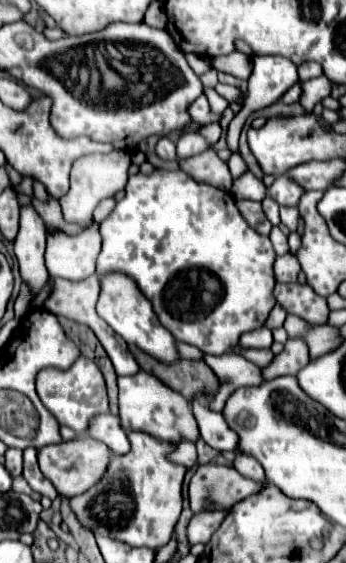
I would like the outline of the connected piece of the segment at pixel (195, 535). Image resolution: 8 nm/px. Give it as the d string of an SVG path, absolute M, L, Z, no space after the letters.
M219 510L195 514L195 516L191 518L189 526L187 526L187 542L189 542L189 546L199 544L199 542L205 544L205 542L211 538L211 534L219 528L219 524L223 522L225 514L227 514L227 512L219 512Z

